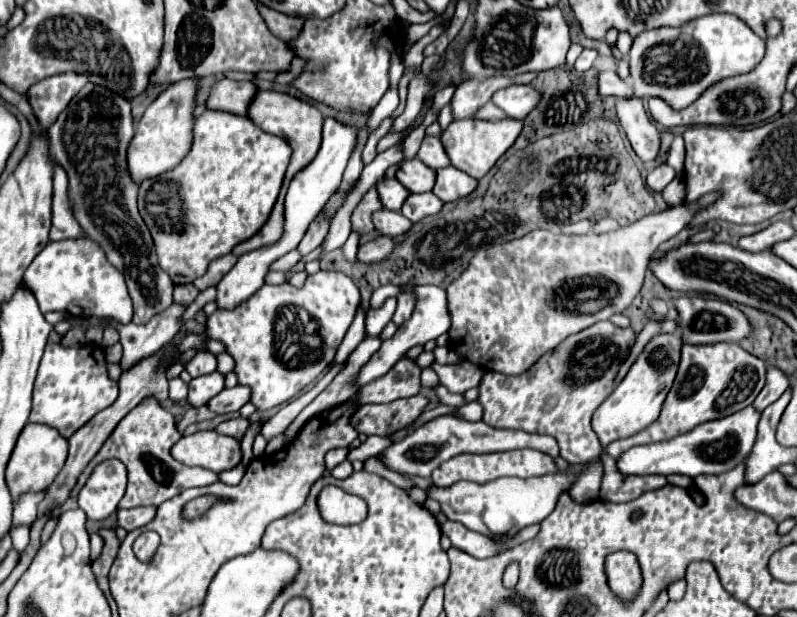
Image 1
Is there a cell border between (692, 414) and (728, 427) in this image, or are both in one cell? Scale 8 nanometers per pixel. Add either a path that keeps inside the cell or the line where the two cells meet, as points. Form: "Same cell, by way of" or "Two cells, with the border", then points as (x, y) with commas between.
Two cells, with the border (647, 444), (669, 441), (674, 437), (678, 437), (678, 435), (692, 431), (692, 429), (695, 429), (702, 423), (736, 414), (738, 411), (753, 405)

